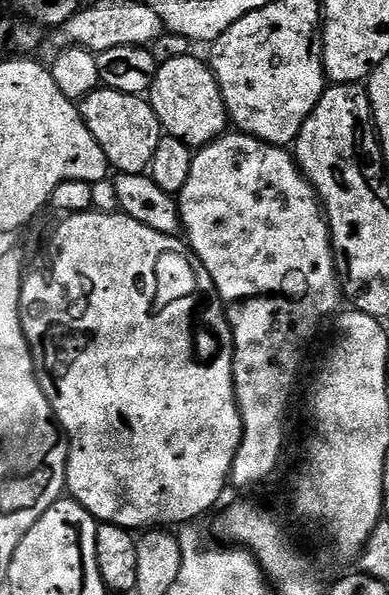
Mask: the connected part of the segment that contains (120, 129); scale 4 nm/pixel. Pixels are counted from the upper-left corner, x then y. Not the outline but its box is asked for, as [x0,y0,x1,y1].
[81,89,164,175]

